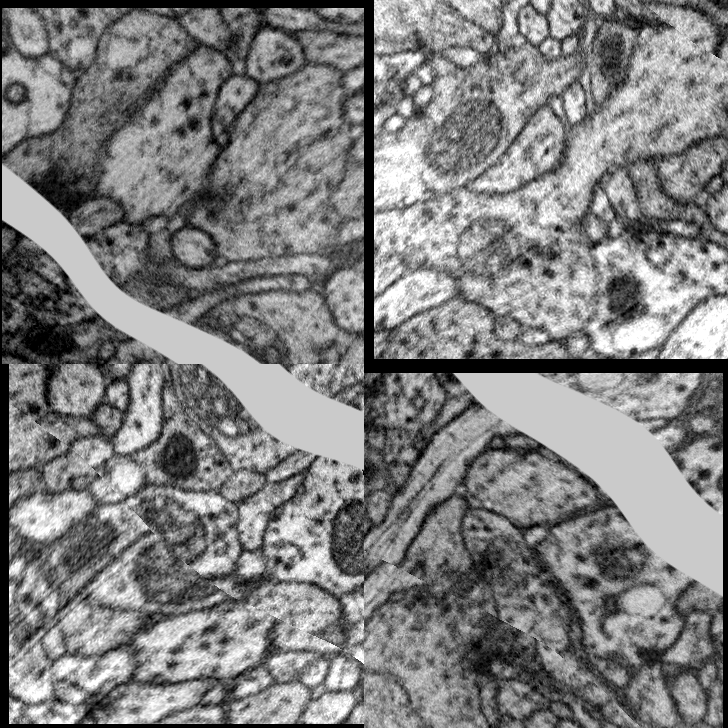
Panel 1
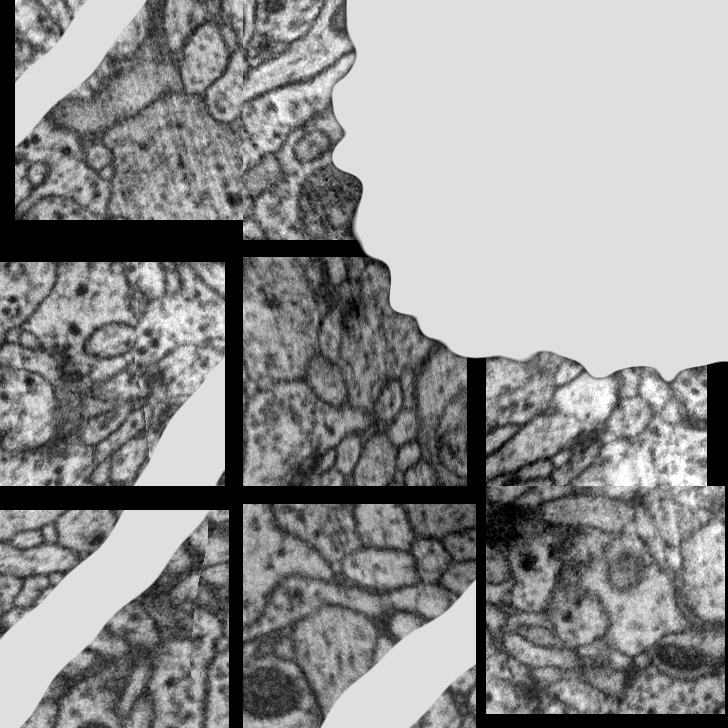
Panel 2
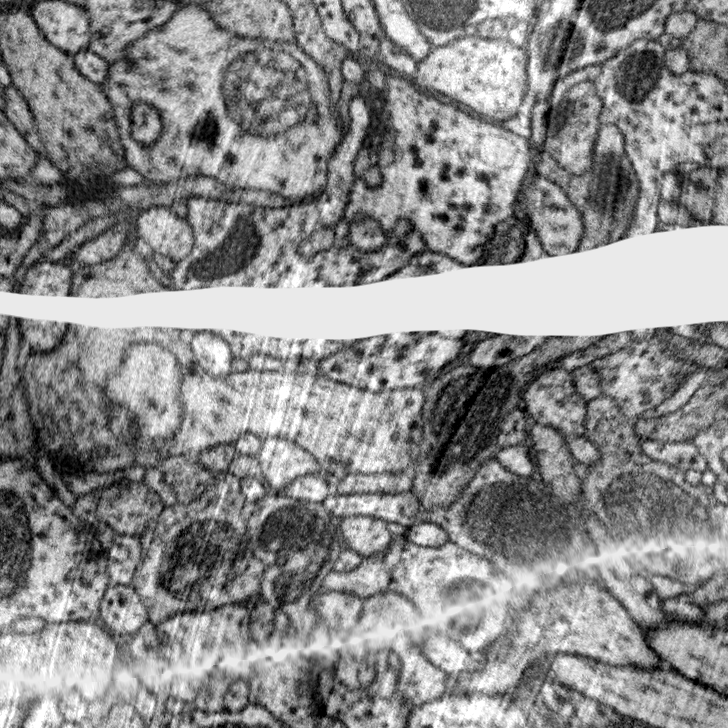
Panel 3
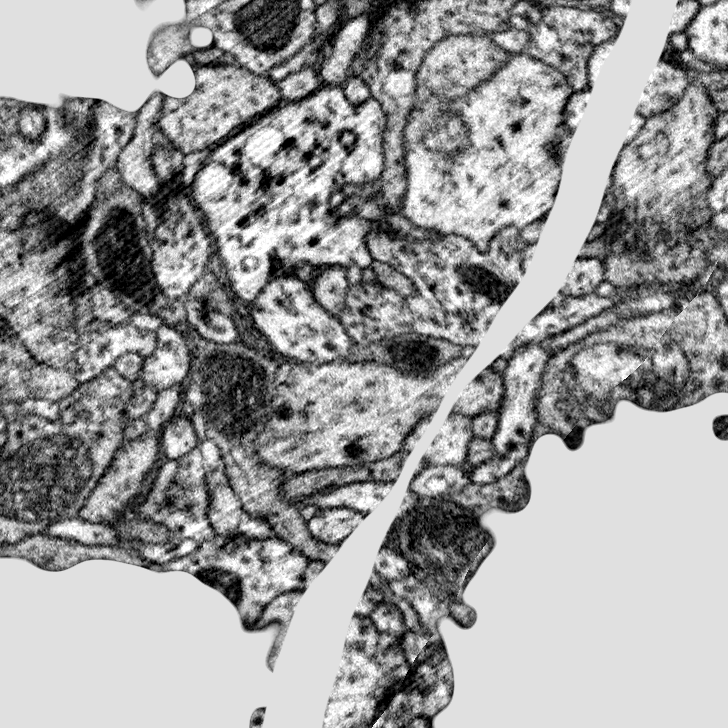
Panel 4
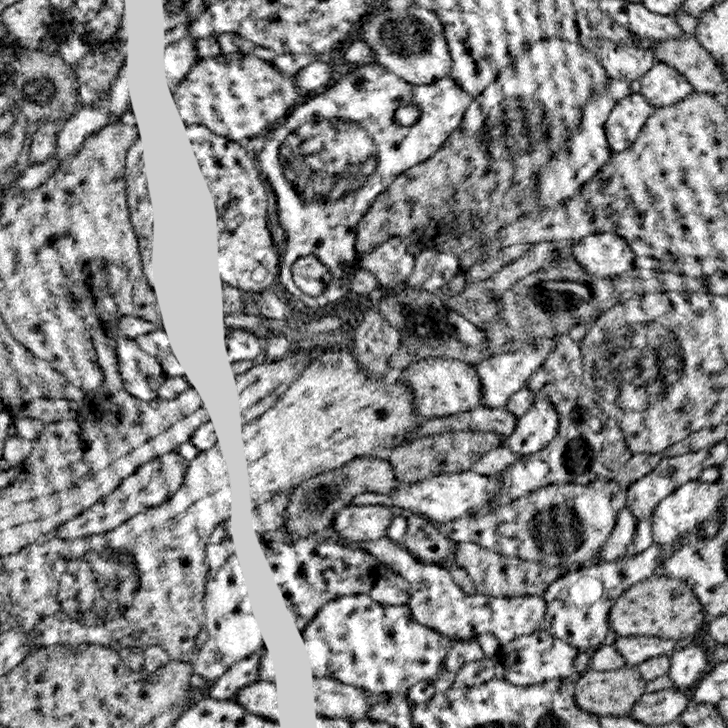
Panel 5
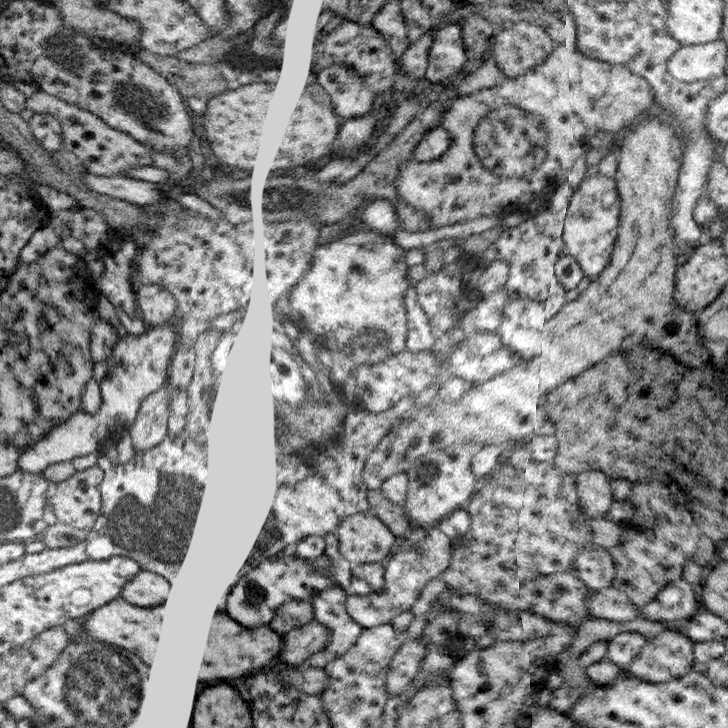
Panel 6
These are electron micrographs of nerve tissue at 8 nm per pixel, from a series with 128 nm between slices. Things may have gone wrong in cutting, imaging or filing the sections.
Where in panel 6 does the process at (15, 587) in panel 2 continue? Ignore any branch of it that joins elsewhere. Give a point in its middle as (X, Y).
(294, 613)

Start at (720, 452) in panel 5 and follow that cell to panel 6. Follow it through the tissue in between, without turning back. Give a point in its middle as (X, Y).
(594, 488)

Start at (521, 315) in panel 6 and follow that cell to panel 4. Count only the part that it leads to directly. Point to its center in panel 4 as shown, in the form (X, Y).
(522, 376)

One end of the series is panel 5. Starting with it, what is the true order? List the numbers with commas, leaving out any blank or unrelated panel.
5, 1, 4, 3, 6, 2

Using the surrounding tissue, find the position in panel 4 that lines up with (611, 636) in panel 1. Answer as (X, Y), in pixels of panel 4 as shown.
(251, 256)

